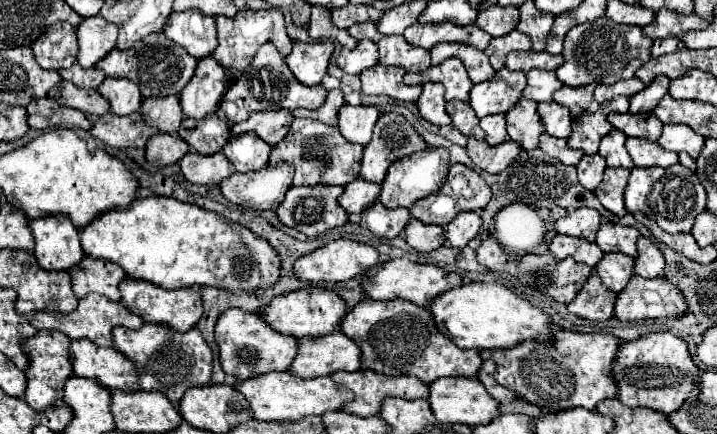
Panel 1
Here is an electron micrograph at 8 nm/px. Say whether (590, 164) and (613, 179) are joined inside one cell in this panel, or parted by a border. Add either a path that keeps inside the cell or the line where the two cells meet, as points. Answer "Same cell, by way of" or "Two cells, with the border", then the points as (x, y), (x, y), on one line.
Two cells, with the border (595, 192), (595, 189), (597, 189), (597, 187), (601, 184), (605, 169), (607, 168)

